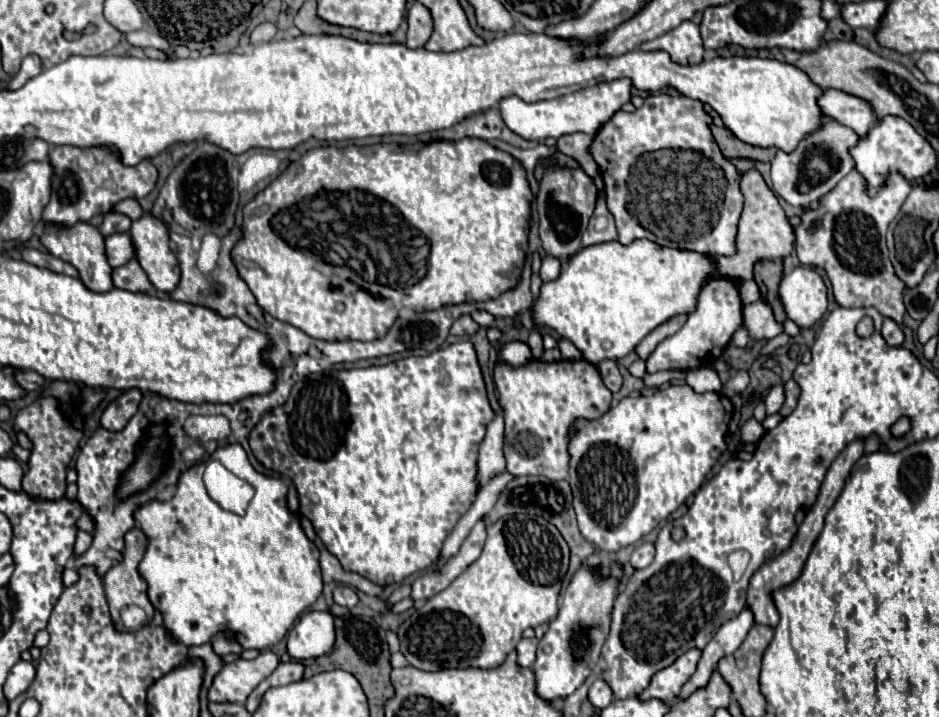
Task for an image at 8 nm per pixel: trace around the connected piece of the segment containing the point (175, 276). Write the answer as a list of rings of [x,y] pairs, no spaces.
[[[142,215],[130,229],[136,259],[146,271],[150,283],[160,293],[172,293],[180,283],[178,259],[170,249],[168,229],[152,215]]]

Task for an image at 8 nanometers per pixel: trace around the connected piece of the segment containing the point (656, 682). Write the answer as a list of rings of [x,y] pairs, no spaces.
[[[690,649],[682,657],[678,657],[670,667],[662,669],[652,677],[652,685],[640,695],[640,697],[656,697],[662,701],[676,701],[676,693],[680,693],[680,687],[688,677],[696,671],[696,663],[700,659],[698,649]]]

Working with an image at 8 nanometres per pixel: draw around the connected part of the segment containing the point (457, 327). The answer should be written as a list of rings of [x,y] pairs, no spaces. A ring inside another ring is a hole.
[[[460,315],[450,327],[450,335],[456,335],[456,337],[468,337],[468,335],[474,335],[476,331],[478,331],[478,325],[472,321],[470,315]]]

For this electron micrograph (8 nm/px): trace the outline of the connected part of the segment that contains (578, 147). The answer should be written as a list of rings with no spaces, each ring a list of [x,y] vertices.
[[[572,133],[572,135],[564,135],[558,139],[558,149],[560,153],[576,159],[580,163],[580,167],[592,177],[598,191],[604,190],[604,181],[602,174],[598,171],[596,161],[590,155],[590,143],[594,141],[594,135],[588,133]]]

